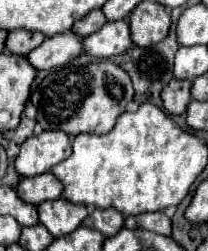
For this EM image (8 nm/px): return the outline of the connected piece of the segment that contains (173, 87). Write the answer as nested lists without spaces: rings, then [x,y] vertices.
[[[172,79],[160,93],[162,97],[162,105],[166,109],[166,113],[170,115],[182,115],[188,107],[188,101],[190,101],[190,87],[192,87],[192,81],[178,81],[178,79]]]

